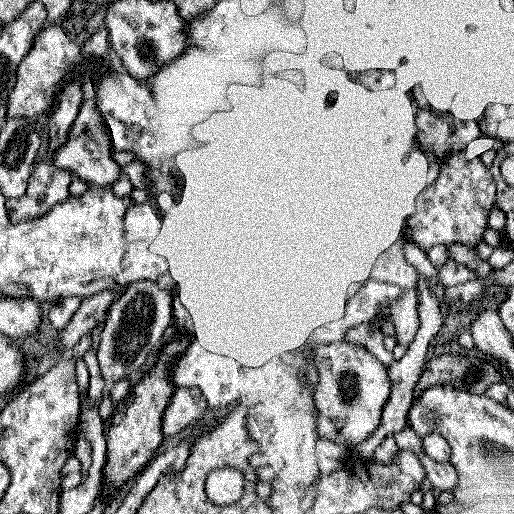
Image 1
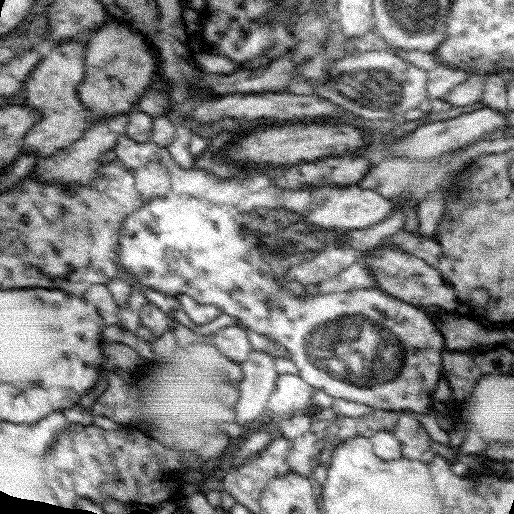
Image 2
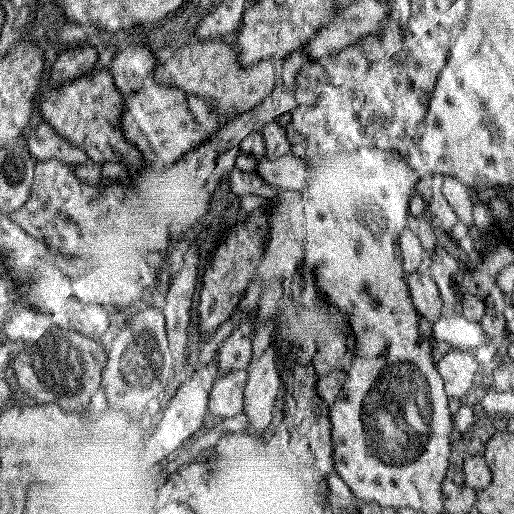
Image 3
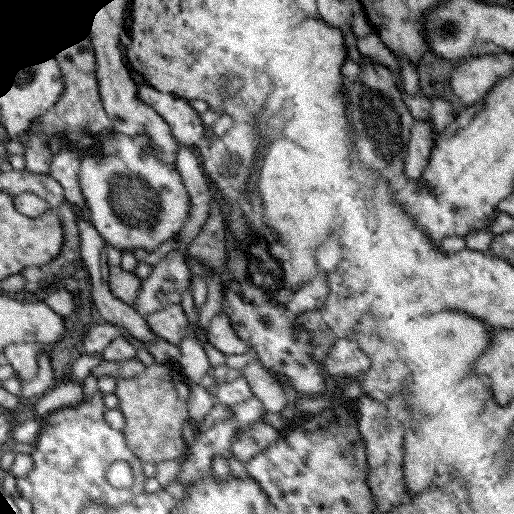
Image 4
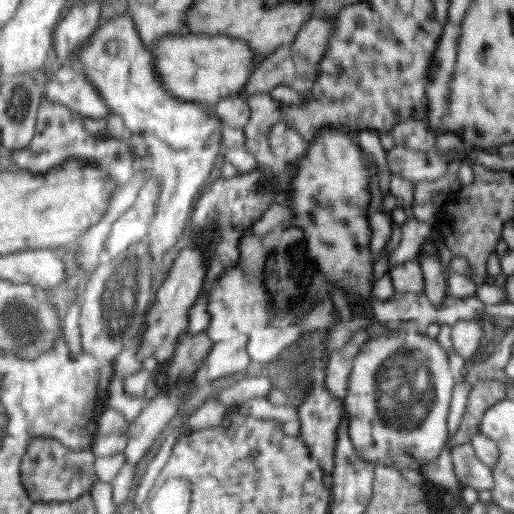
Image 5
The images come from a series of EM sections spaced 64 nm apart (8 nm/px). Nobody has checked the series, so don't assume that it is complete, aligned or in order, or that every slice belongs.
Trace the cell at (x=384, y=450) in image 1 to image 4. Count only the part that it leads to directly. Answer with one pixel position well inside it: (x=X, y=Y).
(x=63, y=167)

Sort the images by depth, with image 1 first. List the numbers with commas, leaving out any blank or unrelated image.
1, 4, 5, 2, 3

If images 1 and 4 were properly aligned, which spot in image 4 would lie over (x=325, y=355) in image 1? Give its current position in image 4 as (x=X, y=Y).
(x=169, y=214)

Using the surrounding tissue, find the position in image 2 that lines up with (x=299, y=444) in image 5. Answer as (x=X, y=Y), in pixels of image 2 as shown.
(x=445, y=271)

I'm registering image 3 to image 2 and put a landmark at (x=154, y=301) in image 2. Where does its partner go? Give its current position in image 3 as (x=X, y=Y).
(x=413, y=209)

